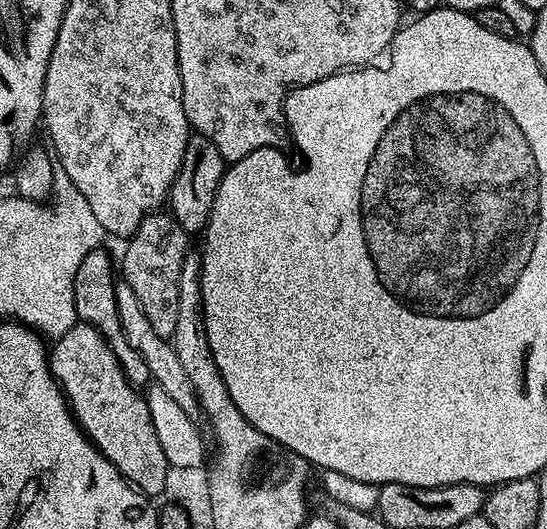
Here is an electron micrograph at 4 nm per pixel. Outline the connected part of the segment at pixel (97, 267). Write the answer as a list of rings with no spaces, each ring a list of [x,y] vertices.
[[[103,247],[95,248],[86,254],[82,264],[74,275],[74,306],[77,308],[77,318],[80,324],[88,324],[110,346],[110,350],[118,358],[126,378],[133,386],[144,386],[152,379],[150,370],[146,370],[146,361],[142,354],[126,342],[126,334],[122,334],[122,322],[118,322],[118,302],[116,301],[116,285],[118,272],[112,269],[112,260],[104,253]]]

